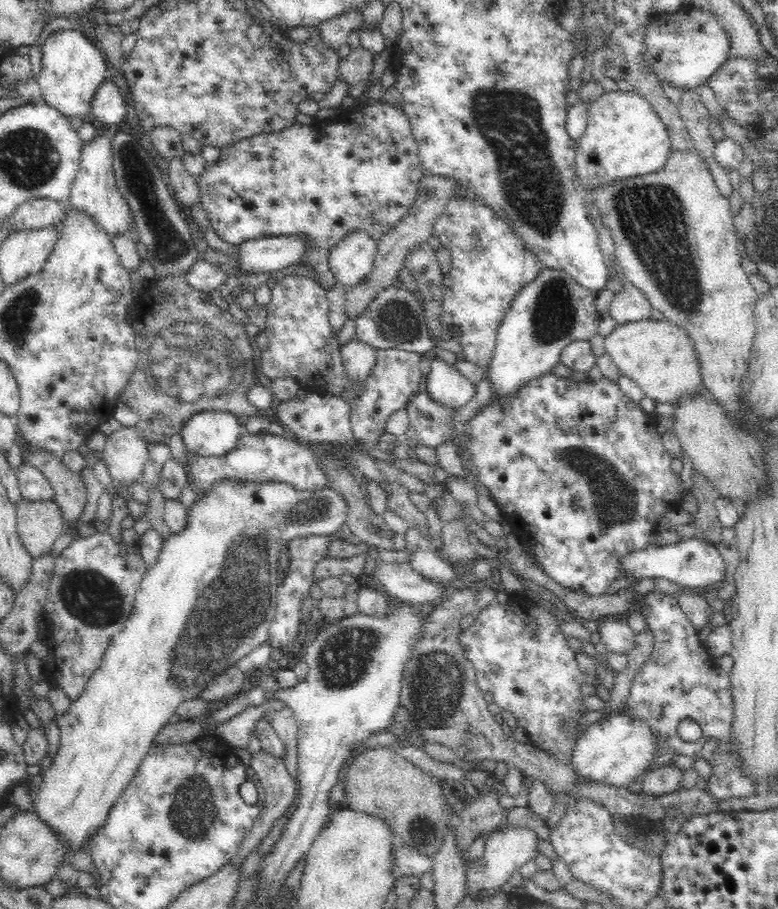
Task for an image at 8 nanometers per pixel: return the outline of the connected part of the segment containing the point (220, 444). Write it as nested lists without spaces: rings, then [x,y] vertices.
[[[202,410],[188,418],[179,434],[182,437],[186,450],[200,453],[200,455],[221,455],[236,446],[243,433],[243,419],[230,411]]]

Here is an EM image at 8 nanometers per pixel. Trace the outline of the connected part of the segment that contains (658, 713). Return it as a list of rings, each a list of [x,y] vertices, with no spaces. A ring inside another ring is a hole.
[[[652,589],[638,600],[638,610],[646,631],[653,637],[652,654],[642,663],[637,670],[628,696],[625,698],[622,713],[643,722],[649,732],[654,736],[654,751],[660,754],[662,748],[670,748],[674,754],[688,756],[692,760],[706,760],[712,768],[710,778],[706,779],[705,793],[712,800],[726,800],[730,797],[752,796],[754,794],[751,782],[741,774],[735,758],[728,753],[730,750],[729,726],[732,722],[732,699],[729,696],[730,676],[729,672],[719,668],[711,658],[704,642],[697,636],[696,628],[679,608],[675,597],[658,589]],[[681,718],[694,718],[700,725],[702,736],[696,742],[684,742],[676,732],[675,726]]]

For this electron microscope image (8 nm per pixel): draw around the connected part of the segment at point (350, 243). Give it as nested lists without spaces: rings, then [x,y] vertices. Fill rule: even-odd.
[[[348,231],[330,250],[331,270],[338,282],[348,286],[361,283],[374,268],[377,256],[377,240],[368,231]]]

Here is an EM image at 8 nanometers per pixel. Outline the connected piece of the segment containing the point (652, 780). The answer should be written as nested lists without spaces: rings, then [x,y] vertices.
[[[670,764],[648,770],[640,778],[642,790],[640,790],[639,796],[643,796],[643,798],[646,798],[646,796],[656,797],[674,792],[681,788],[682,774],[683,771],[680,768]]]

